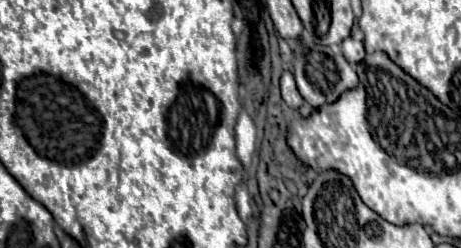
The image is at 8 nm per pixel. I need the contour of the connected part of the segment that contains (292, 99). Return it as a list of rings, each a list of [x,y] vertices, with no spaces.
[[[283,71],[283,77],[281,77],[281,95],[283,95],[283,101],[291,109],[299,109],[303,105],[303,99],[301,99],[301,95],[297,91],[297,85],[295,85],[295,79],[293,79],[291,71]]]

